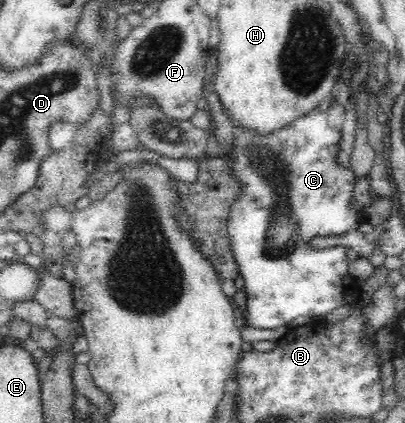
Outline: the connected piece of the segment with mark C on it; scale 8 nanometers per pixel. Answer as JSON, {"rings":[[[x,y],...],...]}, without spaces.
{"rings":[[[319,110],[310,111],[310,114],[304,115],[302,118],[295,119],[289,125],[274,131],[273,134],[266,136],[259,136],[253,134],[251,130],[241,129],[235,136],[234,147],[231,151],[232,167],[234,167],[234,174],[241,184],[238,198],[231,206],[230,214],[228,215],[227,229],[232,245],[233,257],[237,262],[239,268],[239,275],[244,281],[244,292],[246,296],[246,311],[247,325],[257,327],[257,329],[275,329],[276,327],[287,326],[291,321],[297,317],[308,315],[313,320],[324,319],[327,314],[338,307],[344,305],[351,305],[357,299],[357,289],[359,284],[353,283],[348,277],[347,269],[349,267],[349,257],[345,254],[345,246],[325,247],[325,249],[315,250],[309,246],[311,237],[315,235],[337,235],[341,236],[348,231],[356,230],[359,227],[357,221],[361,212],[354,206],[353,186],[355,185],[354,176],[351,173],[351,168],[341,168],[337,166],[335,157],[337,157],[337,143],[341,132],[339,129],[333,130],[327,126],[327,112],[319,112]]]}

